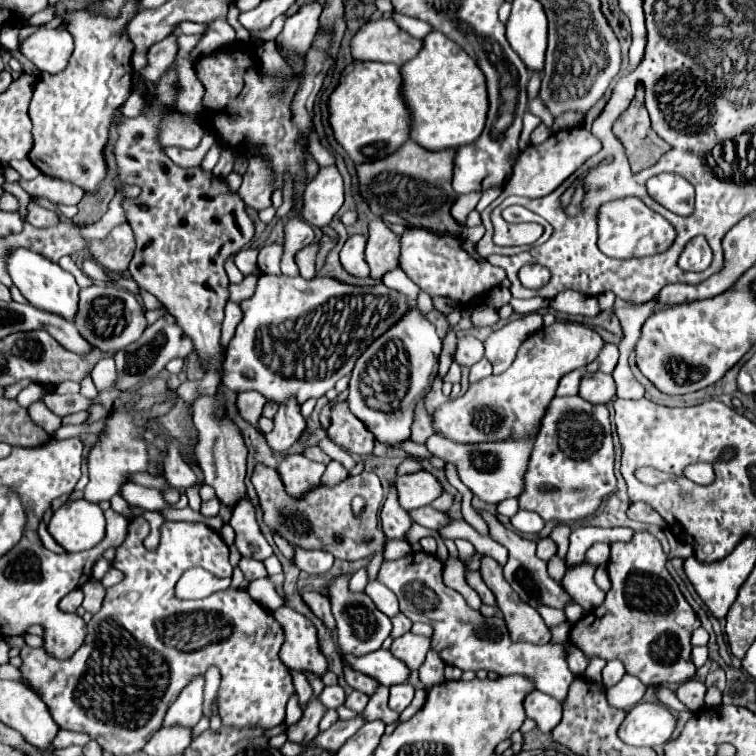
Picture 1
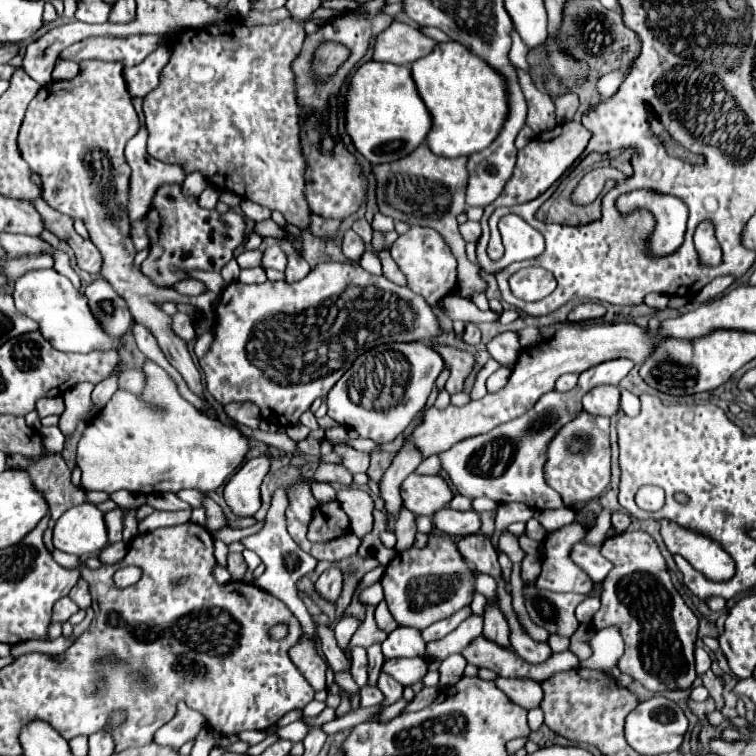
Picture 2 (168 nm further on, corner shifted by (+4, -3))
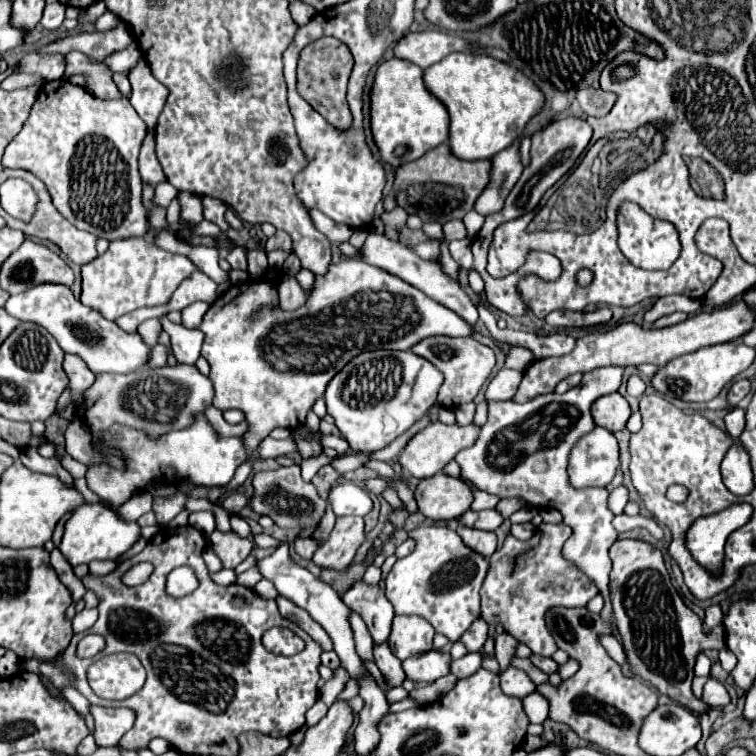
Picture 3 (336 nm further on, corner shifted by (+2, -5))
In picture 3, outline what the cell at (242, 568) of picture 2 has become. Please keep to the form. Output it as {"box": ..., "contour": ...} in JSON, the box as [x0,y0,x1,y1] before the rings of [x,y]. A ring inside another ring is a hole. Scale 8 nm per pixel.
{"box":[209,531,253,569],"contour":[[[215,531],[209,537],[209,543],[227,569],[235,569],[253,549],[253,543],[249,539],[241,539],[235,531]]]}

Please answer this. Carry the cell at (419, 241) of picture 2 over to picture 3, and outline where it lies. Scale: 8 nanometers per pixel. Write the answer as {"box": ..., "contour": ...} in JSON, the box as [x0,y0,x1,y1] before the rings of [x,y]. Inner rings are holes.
{"box":[413,241,439,259],"contour":[[[435,241],[431,243],[431,245],[417,245],[417,247],[413,247],[417,253],[419,253],[419,257],[423,257],[423,259],[439,259],[439,245],[435,245]]]}

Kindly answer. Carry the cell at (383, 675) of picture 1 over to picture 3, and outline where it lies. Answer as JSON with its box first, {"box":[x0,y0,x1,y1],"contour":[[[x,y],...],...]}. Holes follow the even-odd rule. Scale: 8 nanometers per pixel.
{"box":[403,649,451,683],"contour":[[[433,649],[429,653],[415,655],[403,661],[403,669],[405,675],[415,683],[433,683],[435,679],[445,677],[451,671],[451,655]]]}

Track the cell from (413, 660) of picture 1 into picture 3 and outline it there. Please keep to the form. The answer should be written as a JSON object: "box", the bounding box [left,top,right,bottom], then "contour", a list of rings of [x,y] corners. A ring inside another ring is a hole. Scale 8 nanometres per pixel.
{"box":[389,617,435,661],"contour":[[[395,617],[391,625],[389,645],[399,661],[411,655],[425,653],[433,649],[435,629],[423,617]]]}

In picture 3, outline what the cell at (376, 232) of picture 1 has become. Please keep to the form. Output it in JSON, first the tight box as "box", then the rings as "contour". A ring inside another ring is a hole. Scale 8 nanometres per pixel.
{"box":[381,207,407,239],"contour":[[[395,207],[393,211],[383,213],[381,217],[383,217],[383,223],[385,223],[385,233],[387,233],[387,237],[397,239],[397,229],[399,229],[399,225],[403,225],[403,223],[407,221],[407,211],[401,209],[401,207]]]}

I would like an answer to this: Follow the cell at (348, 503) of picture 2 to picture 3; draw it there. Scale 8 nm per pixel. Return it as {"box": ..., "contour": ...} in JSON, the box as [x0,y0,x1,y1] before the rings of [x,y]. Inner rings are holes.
{"box":[351,613,373,661],"contour":[[[351,613],[351,627],[355,633],[355,645],[359,649],[359,655],[365,661],[373,661],[373,639],[371,639],[371,633],[367,631],[363,619],[357,613]]]}

